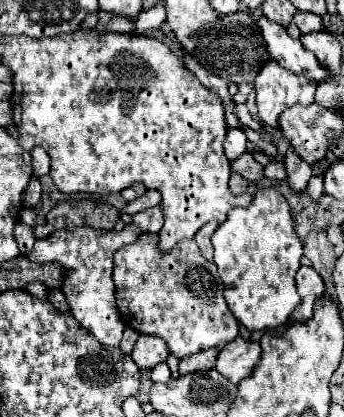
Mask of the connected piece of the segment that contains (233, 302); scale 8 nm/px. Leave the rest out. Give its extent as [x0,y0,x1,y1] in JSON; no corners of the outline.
[212,190,302,332]

